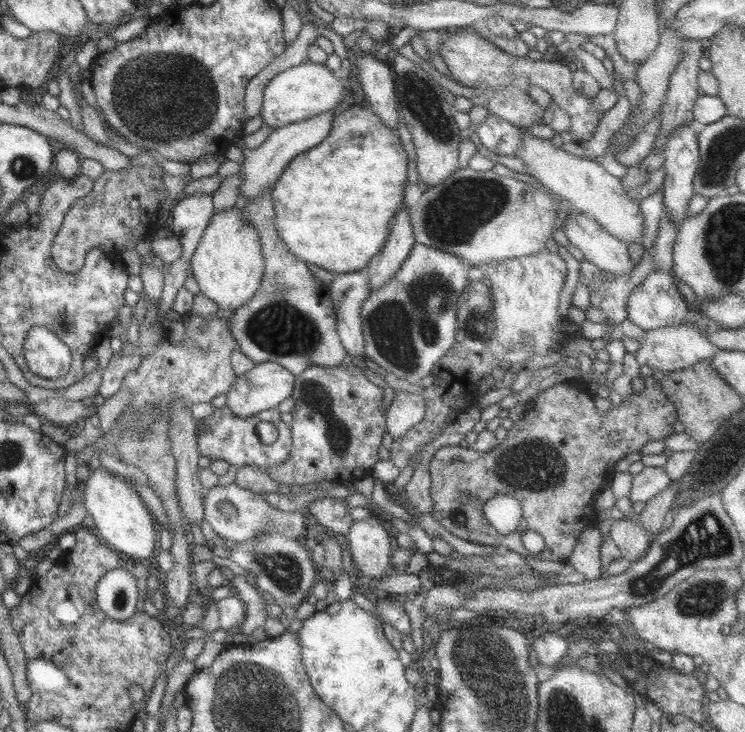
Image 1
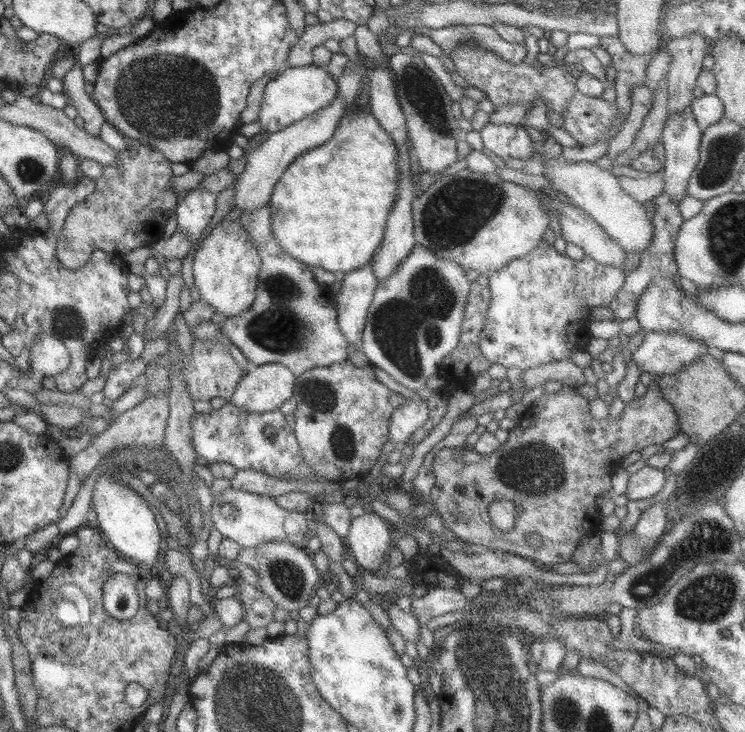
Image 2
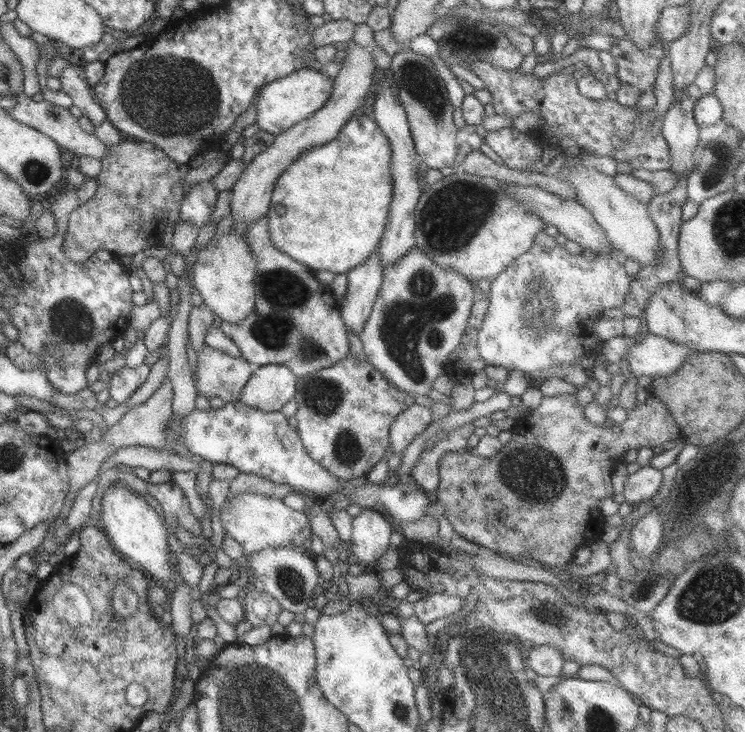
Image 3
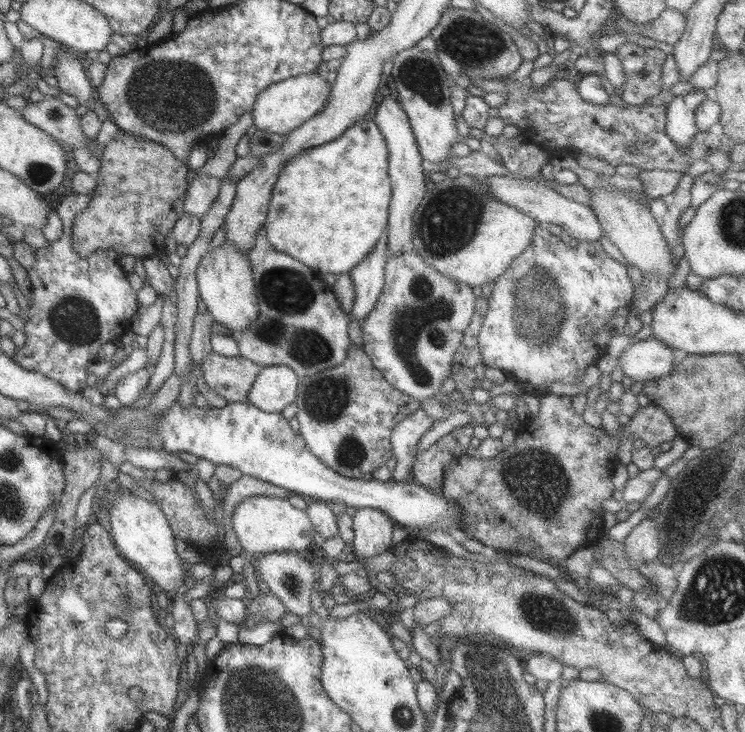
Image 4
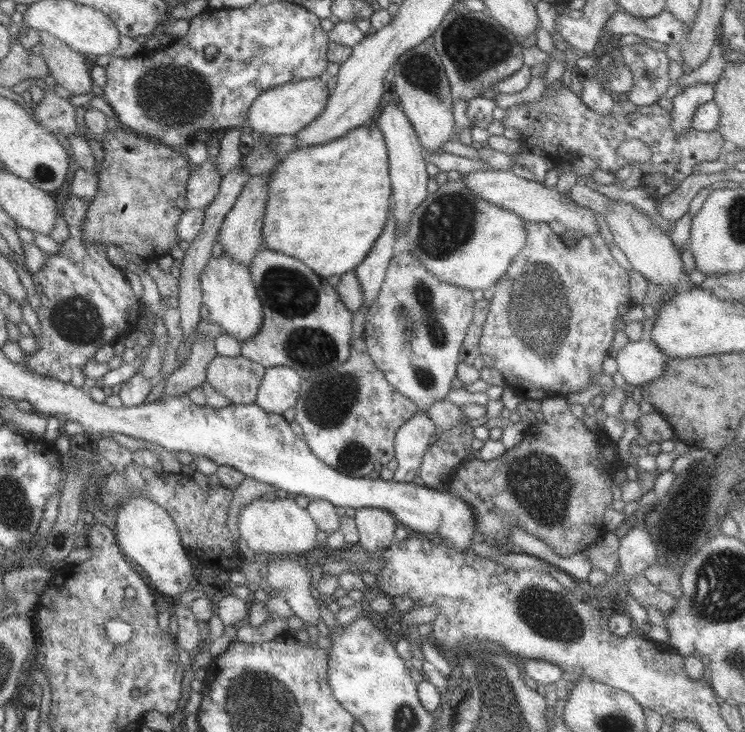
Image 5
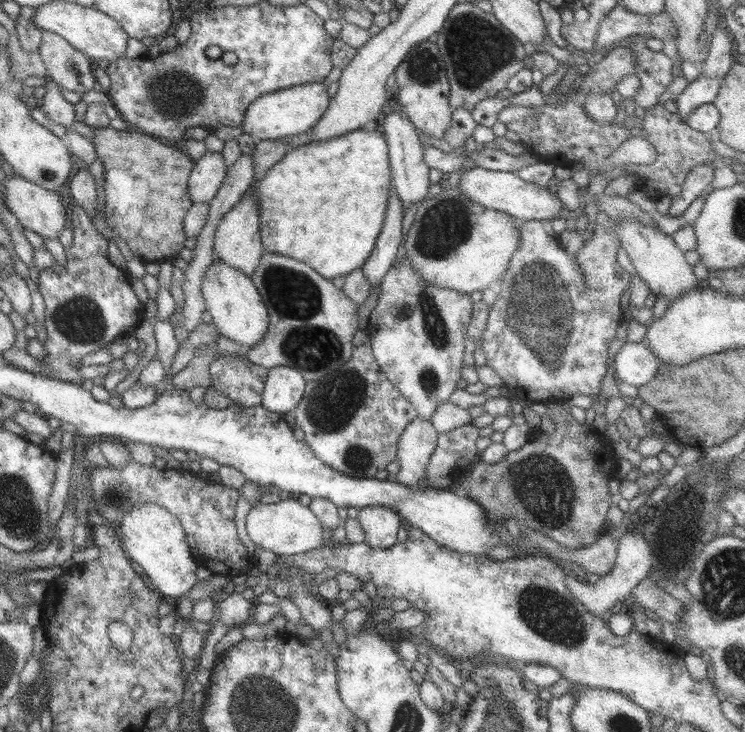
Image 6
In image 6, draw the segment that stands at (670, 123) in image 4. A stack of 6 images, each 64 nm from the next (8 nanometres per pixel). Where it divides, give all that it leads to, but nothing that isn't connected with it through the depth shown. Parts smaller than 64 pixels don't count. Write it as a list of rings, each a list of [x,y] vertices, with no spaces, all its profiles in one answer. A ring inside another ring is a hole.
[[[709,76],[690,81],[674,99],[677,106],[676,115],[681,118],[681,121],[698,106],[711,103],[716,97],[721,81],[723,76]]]

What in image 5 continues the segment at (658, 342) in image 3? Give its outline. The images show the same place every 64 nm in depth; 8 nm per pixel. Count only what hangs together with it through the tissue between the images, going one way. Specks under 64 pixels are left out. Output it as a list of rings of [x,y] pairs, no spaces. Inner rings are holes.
[[[648,336],[635,342],[628,341],[613,359],[617,363],[617,372],[630,387],[656,380],[669,360]]]

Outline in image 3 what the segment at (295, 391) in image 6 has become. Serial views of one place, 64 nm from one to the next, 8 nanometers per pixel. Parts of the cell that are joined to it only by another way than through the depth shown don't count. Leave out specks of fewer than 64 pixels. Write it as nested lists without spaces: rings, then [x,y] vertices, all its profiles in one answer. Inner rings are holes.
[[[280,365],[255,367],[236,402],[260,412],[277,412],[295,393],[296,377]]]

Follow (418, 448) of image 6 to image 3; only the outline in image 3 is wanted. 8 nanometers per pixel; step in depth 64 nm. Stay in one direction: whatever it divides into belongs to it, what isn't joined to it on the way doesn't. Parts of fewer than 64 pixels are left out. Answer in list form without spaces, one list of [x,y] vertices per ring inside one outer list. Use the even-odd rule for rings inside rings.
[[[413,404],[395,416],[389,427],[389,445],[393,454],[401,458],[403,449],[431,422],[430,410]]]

